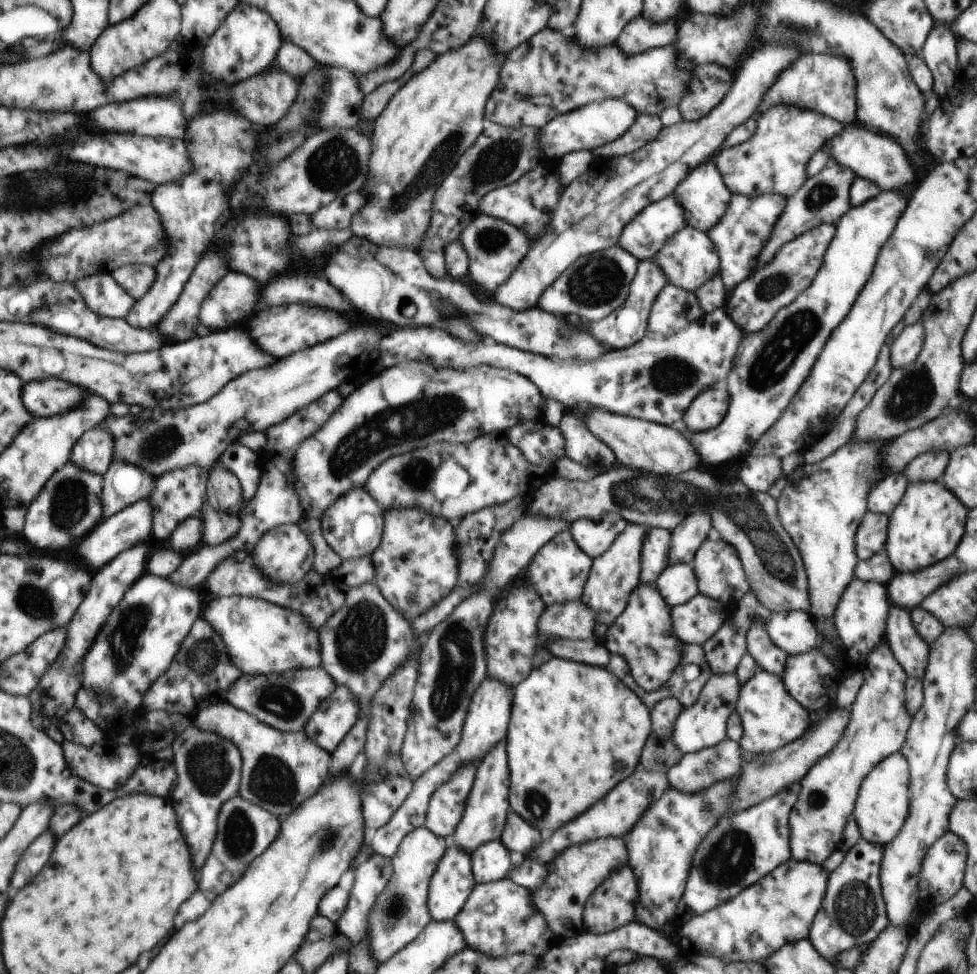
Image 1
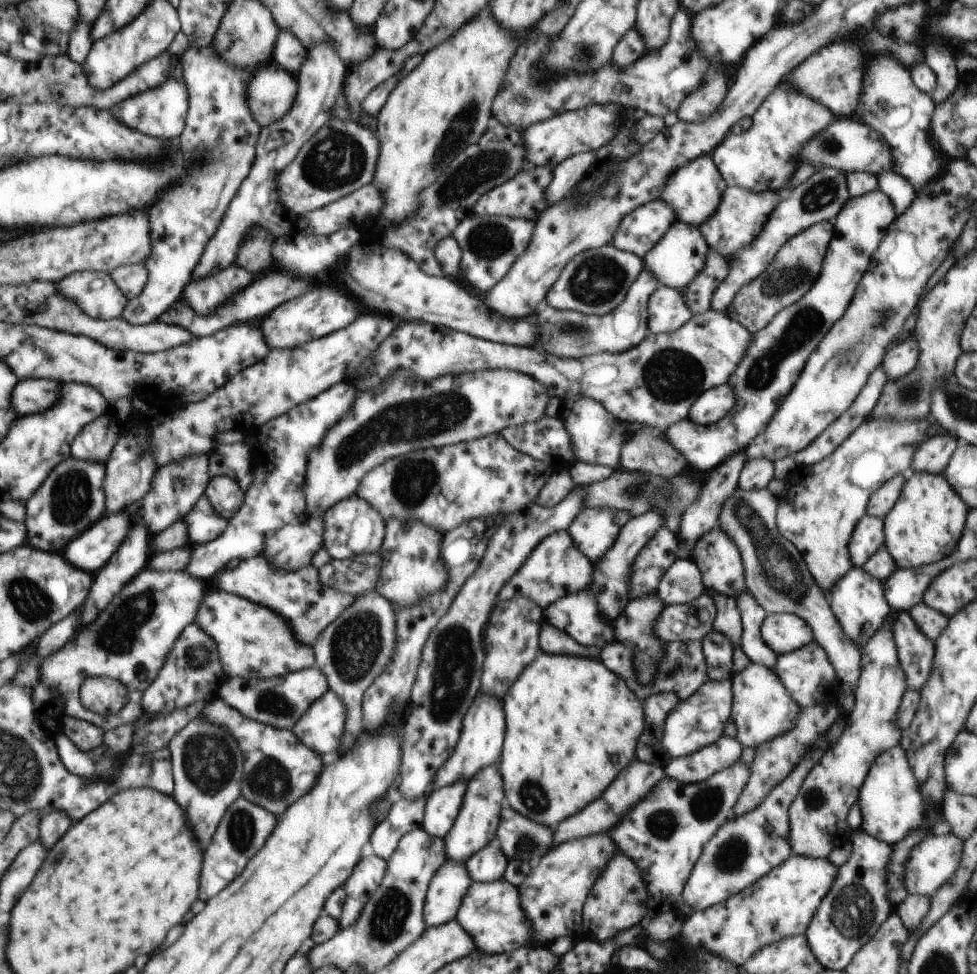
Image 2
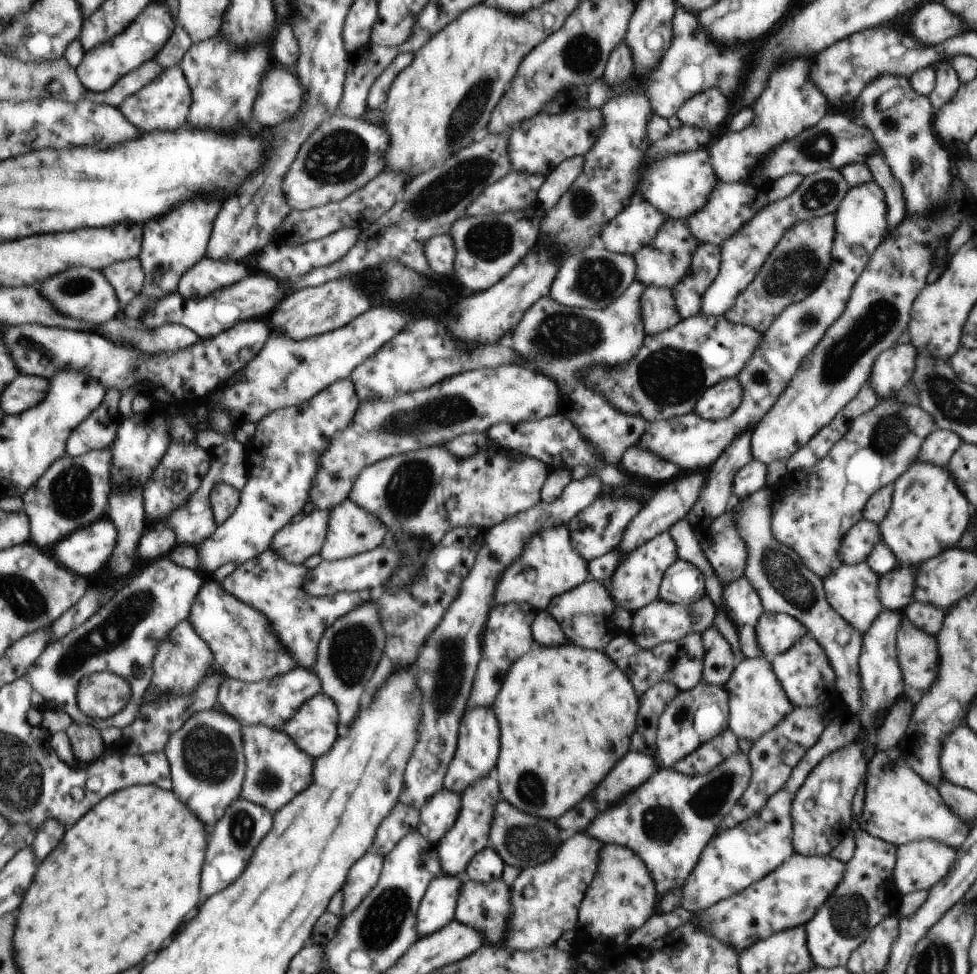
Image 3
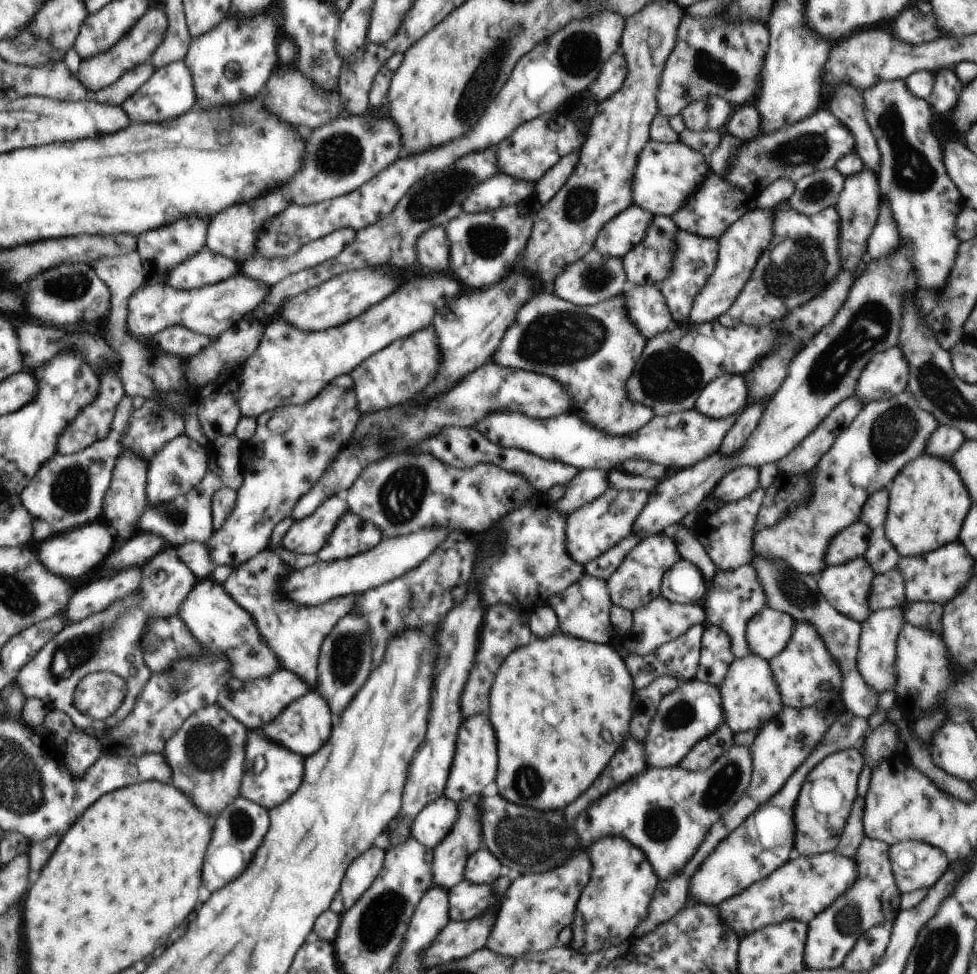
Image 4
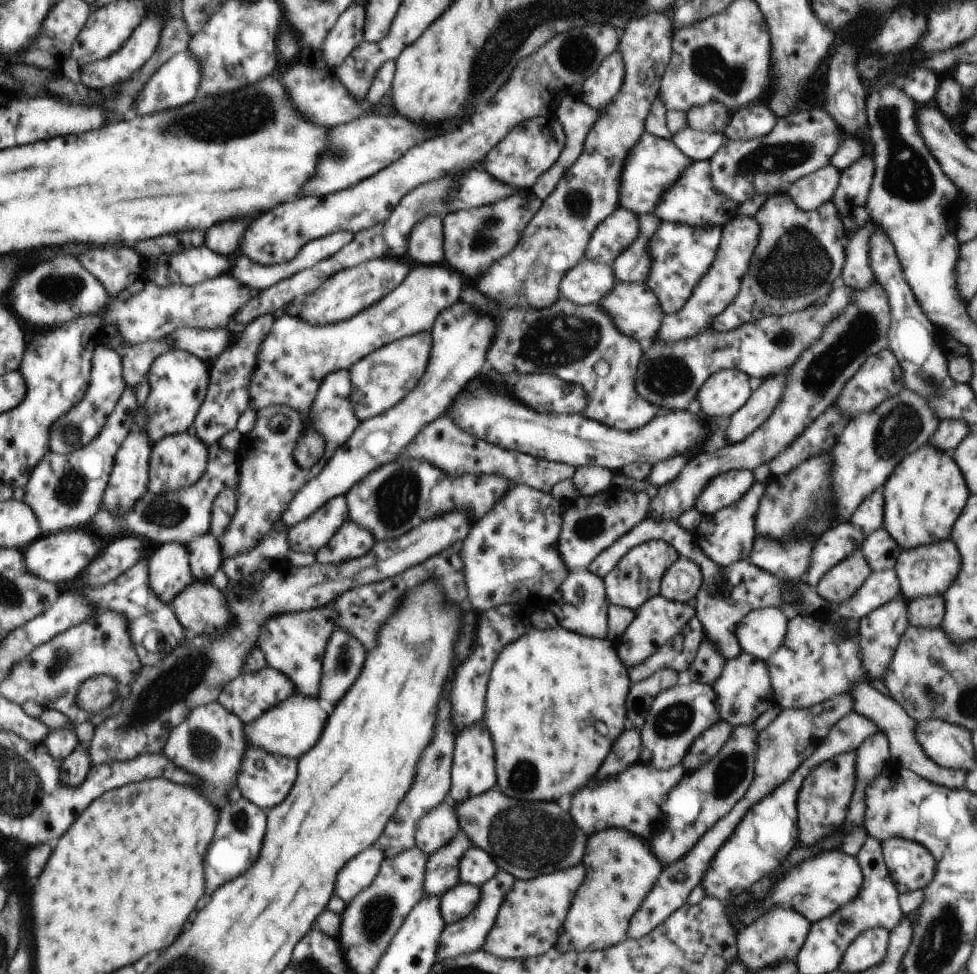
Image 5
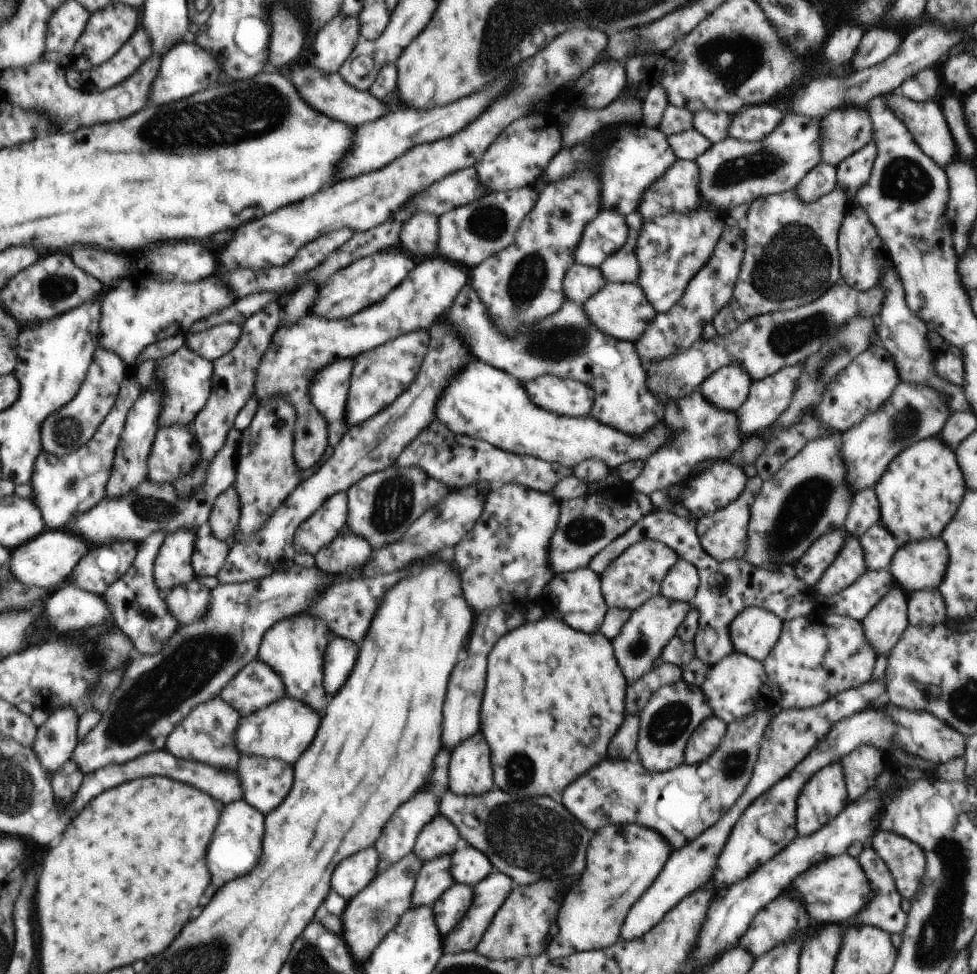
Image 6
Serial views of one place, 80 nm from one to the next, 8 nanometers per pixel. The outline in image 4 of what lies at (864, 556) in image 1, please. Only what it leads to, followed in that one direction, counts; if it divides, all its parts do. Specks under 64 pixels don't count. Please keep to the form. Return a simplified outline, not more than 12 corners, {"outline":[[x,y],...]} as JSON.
{"outline":[[864,522],[840,530],[826,551],[827,566],[862,558],[872,531]]}

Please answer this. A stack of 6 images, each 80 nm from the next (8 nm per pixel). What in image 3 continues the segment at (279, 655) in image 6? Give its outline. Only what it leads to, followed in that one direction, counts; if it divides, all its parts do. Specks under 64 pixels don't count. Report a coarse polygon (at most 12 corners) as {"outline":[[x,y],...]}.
{"outline":[[273,550],[220,583],[266,610],[274,634],[313,670],[324,631],[370,592],[311,596],[305,565]]}

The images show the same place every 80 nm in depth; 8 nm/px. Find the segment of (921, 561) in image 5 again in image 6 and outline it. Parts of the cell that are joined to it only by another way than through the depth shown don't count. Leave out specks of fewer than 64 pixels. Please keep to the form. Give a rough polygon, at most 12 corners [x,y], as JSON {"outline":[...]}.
{"outline":[[942,538],[910,540],[888,572],[906,593],[938,589]]}

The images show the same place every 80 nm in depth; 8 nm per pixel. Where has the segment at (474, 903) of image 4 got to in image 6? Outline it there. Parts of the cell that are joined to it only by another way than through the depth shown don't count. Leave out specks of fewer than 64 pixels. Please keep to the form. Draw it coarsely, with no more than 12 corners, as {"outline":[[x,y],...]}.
{"outline":[[455,883],[432,906],[441,940],[471,909],[473,888]]}

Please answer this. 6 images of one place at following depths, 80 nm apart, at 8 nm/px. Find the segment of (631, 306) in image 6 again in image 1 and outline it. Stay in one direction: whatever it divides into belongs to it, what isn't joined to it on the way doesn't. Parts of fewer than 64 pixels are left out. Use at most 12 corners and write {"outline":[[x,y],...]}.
{"outline":[[664,286],[647,331],[671,336],[703,316],[694,291]]}

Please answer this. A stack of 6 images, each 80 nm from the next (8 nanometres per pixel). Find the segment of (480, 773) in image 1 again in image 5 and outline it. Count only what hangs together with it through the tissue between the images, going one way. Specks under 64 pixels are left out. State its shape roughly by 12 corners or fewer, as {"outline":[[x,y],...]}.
{"outline":[[459,830],[429,856],[424,896],[460,883],[458,864],[472,840]]}

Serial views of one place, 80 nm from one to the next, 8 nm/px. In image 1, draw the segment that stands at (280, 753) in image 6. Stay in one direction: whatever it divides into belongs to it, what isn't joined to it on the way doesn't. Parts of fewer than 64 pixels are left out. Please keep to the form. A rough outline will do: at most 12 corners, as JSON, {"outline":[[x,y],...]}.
{"outline":[[337,686],[308,718],[304,734],[332,752],[360,706]]}

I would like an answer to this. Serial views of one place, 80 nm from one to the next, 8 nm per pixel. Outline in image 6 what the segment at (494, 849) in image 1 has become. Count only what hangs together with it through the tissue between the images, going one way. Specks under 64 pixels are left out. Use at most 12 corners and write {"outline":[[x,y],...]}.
{"outline":[[461,843],[450,856],[455,883],[473,888],[493,871],[490,860]]}

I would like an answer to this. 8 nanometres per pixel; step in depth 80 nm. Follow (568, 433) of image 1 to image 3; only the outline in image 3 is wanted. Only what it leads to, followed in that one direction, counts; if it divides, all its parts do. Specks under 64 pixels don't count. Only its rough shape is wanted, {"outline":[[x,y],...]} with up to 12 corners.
{"outline":[[636,279],[602,310],[542,297],[512,348],[556,380],[568,416],[606,465],[620,467],[644,420],[584,386],[646,335]]}

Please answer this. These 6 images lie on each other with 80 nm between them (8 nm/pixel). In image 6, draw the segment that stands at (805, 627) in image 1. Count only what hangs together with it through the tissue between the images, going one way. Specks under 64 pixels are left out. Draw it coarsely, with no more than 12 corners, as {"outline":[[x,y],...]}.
{"outline":[[749,607],[730,622],[734,652],[763,662],[783,621]]}

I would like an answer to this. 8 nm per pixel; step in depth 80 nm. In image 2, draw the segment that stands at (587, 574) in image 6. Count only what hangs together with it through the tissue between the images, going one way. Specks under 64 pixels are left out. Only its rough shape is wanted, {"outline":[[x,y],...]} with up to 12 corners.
{"outline":[[590,586],[558,598],[544,614],[583,646],[615,642],[614,620]]}

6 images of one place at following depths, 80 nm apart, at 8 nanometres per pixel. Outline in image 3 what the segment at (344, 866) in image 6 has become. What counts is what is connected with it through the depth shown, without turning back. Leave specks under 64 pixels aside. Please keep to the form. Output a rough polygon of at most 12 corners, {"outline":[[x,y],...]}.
{"outline":[[366,852],[344,884],[344,917],[376,886],[383,856]]}

